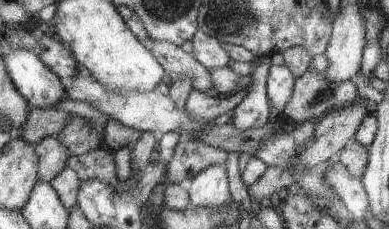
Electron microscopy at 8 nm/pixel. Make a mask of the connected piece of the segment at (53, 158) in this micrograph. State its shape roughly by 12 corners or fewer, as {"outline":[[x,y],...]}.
{"outline":[[48,136],[34,149],[39,155],[38,182],[49,184],[70,157],[67,148]]}

